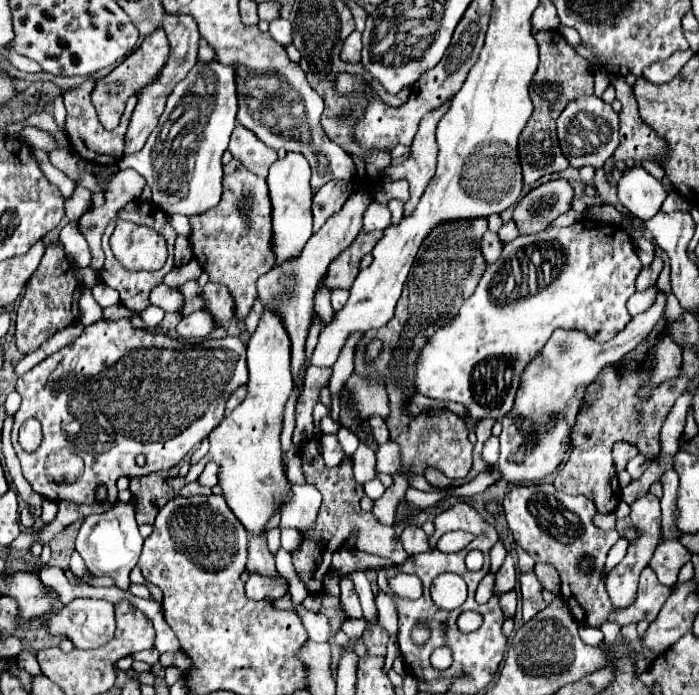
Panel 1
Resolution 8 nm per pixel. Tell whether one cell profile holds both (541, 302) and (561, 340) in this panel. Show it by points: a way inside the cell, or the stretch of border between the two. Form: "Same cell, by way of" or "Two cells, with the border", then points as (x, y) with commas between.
Two cells, with the border (529, 363), (537, 357), (538, 352), (541, 352), (545, 343), (557, 329), (581, 330), (597, 341), (597, 343), (601, 343)

